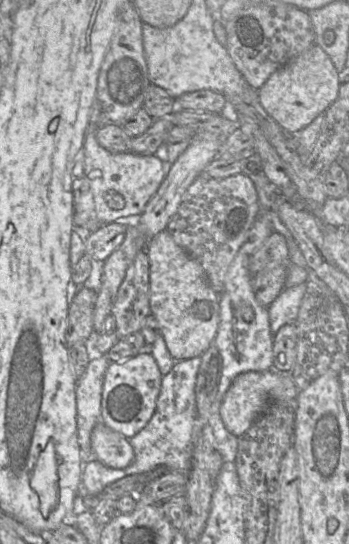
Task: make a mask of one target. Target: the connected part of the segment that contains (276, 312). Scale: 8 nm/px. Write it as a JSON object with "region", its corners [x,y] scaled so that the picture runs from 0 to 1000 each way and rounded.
{"region":[[[877,520],[817,529],[771,561],[768,579],[774,605],[782,616],[788,616],[808,599],[848,590],[865,550],[877,537]]]}

